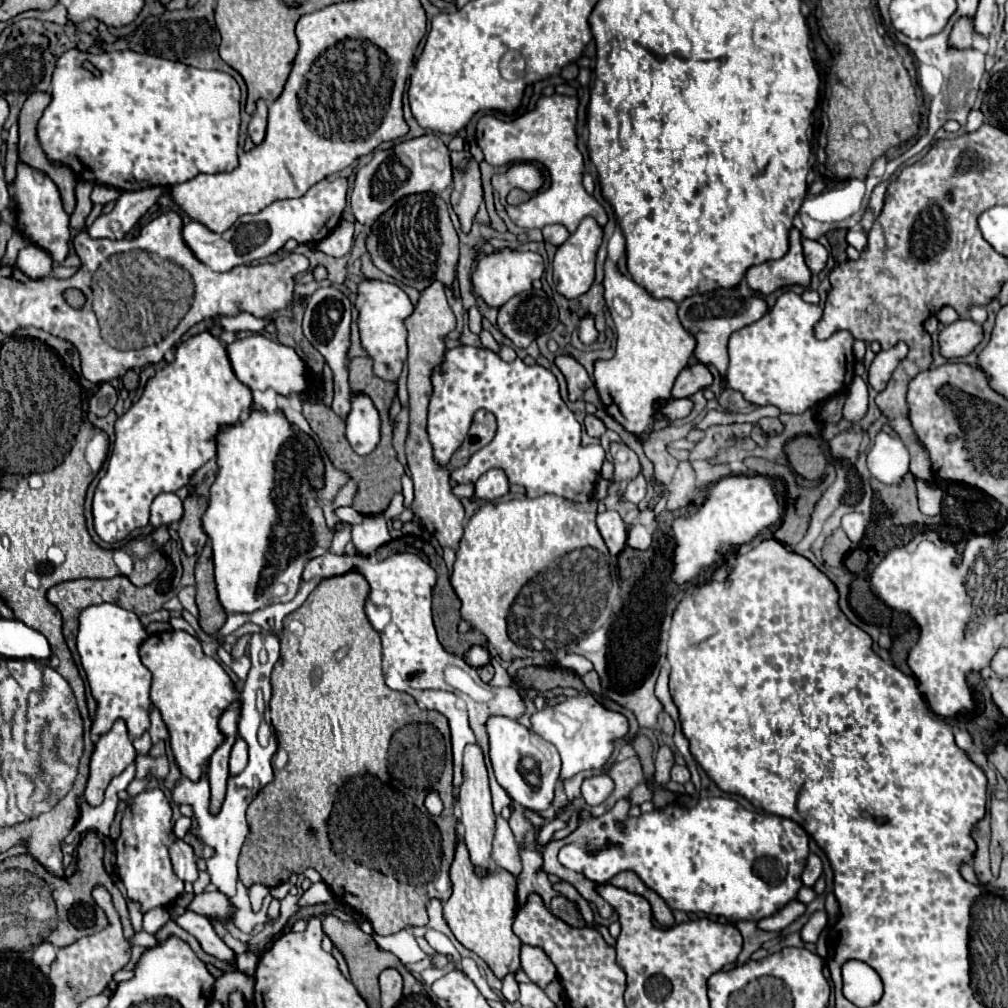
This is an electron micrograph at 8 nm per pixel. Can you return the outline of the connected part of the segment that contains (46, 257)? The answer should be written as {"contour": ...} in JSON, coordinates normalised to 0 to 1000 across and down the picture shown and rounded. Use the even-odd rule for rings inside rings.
{"contour":[[[29,243],[29,245],[23,245],[19,249],[15,263],[25,273],[29,273],[33,277],[39,277],[39,275],[49,273],[49,269],[51,269],[51,253],[47,249],[43,249],[41,245],[37,245],[37,243]]]}

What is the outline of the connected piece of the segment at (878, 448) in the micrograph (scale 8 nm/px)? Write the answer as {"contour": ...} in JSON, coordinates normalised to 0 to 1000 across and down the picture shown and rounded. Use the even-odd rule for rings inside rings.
{"contour":[[[876,428],[868,434],[868,441],[860,451],[860,463],[868,475],[878,481],[892,481],[902,467],[900,443]]]}

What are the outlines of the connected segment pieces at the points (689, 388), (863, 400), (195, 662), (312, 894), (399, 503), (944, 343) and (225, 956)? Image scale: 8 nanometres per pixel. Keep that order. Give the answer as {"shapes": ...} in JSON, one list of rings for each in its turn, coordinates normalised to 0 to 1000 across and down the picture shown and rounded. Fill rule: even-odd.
{"shapes":[[[[686,360],[684,364],[680,364],[668,384],[668,394],[684,394],[688,390],[691,390],[693,386],[699,386],[707,380],[707,372],[701,366],[701,362],[697,360]]],[[[848,374],[836,404],[836,416],[844,420],[852,420],[858,412],[860,412],[860,382],[854,374]]],[[[170,624],[148,630],[140,640],[138,650],[144,662],[152,668],[150,695],[160,705],[168,723],[168,737],[174,755],[184,771],[195,775],[211,745],[221,737],[221,729],[215,721],[217,711],[227,697],[237,693],[237,688],[221,662],[211,652],[205,652],[199,638],[186,626]]],[[[311,876],[299,890],[297,890],[297,900],[305,900],[305,898],[314,898],[314,896],[322,896],[328,894],[330,888],[326,884],[326,880],[322,876]]],[[[394,489],[390,495],[388,495],[388,499],[386,499],[386,503],[384,503],[384,507],[380,509],[380,513],[382,515],[392,515],[392,513],[396,513],[398,509],[400,509],[400,491],[398,489]]],[[[949,316],[932,332],[934,350],[939,356],[961,352],[975,336],[975,324],[963,316]]],[[[184,904],[180,910],[176,910],[176,918],[182,920],[186,926],[193,928],[203,945],[211,947],[213,951],[217,951],[221,955],[231,955],[233,945],[215,930],[215,926],[205,910],[199,910],[191,904]]]]}

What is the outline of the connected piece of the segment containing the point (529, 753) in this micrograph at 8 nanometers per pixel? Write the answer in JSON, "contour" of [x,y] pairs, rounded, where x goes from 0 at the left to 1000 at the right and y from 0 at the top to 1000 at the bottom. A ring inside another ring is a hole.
{"contour":[[[485,711],[483,727],[485,727],[485,739],[487,739],[485,749],[487,749],[493,777],[503,785],[503,789],[513,799],[527,805],[541,805],[549,797],[551,777],[555,775],[555,765],[557,765],[557,753],[551,739],[543,737],[527,723],[503,711]],[[521,751],[527,751],[531,755],[529,763],[517,761],[517,753]]]}

